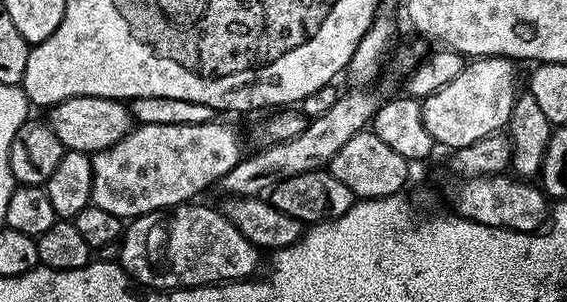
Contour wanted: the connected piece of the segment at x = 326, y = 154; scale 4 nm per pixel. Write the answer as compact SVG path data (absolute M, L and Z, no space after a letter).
M366 89L354 90L358 91L350 91L347 95L346 92L339 94L329 111L322 116L311 118L306 128L296 137L286 139L282 143L270 143L264 151L256 155L247 154L239 159L235 167L224 173L220 181L220 187L226 190L225 194L230 197L261 196L282 179L296 177L296 173L323 170L351 137L356 137L356 133L367 130L368 124L374 118L377 97L366 92L369 91Z

